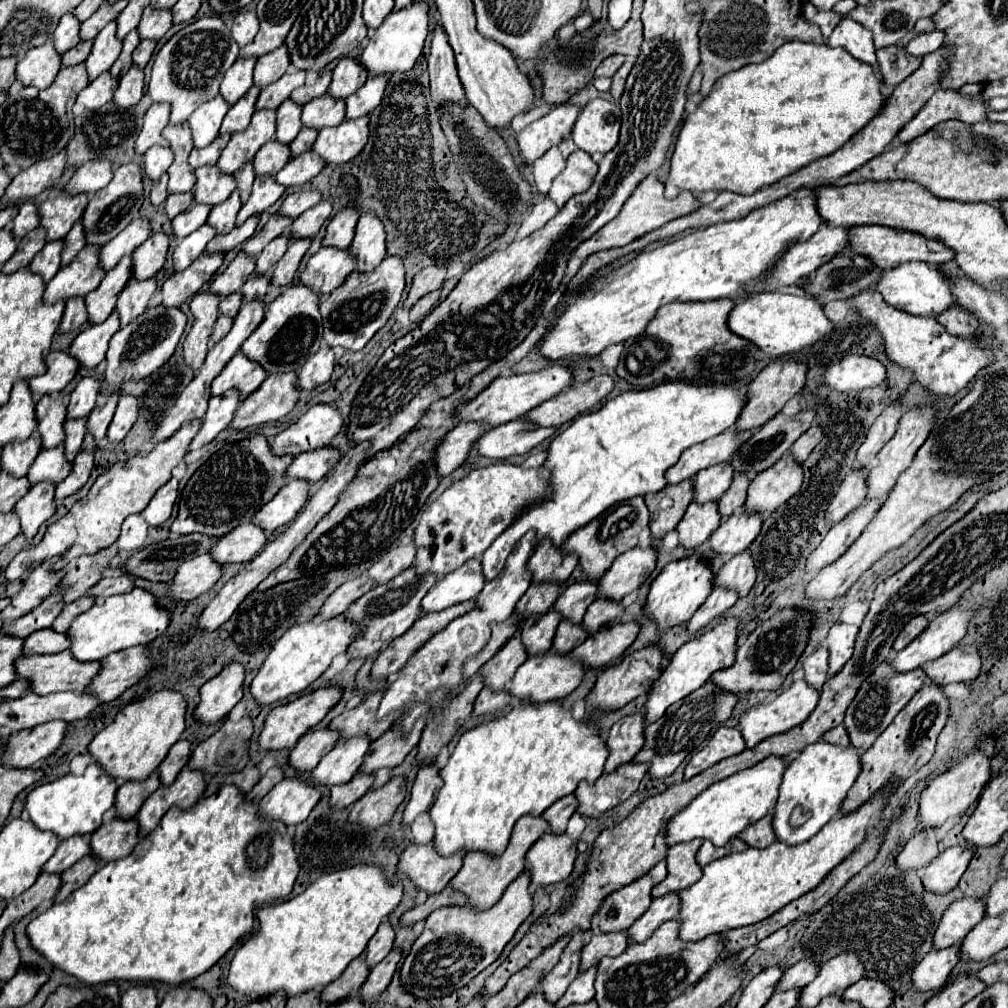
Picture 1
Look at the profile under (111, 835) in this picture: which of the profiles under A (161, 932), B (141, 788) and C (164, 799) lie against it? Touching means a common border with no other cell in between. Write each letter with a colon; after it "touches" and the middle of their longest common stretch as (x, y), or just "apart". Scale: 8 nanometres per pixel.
A: touches (121, 858)
B: touches (123, 818)
C: touches (137, 827)

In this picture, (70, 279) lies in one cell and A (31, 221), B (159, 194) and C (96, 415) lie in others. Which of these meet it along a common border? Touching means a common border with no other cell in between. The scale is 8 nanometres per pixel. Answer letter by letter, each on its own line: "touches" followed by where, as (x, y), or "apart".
A: apart
B: apart
C: apart

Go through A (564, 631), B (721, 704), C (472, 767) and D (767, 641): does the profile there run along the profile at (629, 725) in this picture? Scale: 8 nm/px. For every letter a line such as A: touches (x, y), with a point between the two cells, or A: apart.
A: apart
B: touches (643, 743)
C: touches (606, 757)
D: apart

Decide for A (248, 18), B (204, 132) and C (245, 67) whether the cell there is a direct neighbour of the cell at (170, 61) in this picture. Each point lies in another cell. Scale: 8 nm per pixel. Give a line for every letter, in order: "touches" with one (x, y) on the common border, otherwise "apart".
A: touches (232, 37)
B: touches (200, 105)
C: touches (224, 75)

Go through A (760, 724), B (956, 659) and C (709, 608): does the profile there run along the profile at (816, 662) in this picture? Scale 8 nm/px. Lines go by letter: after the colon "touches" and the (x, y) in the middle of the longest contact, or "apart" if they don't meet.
A: touches (811, 684)
B: apart
C: apart

